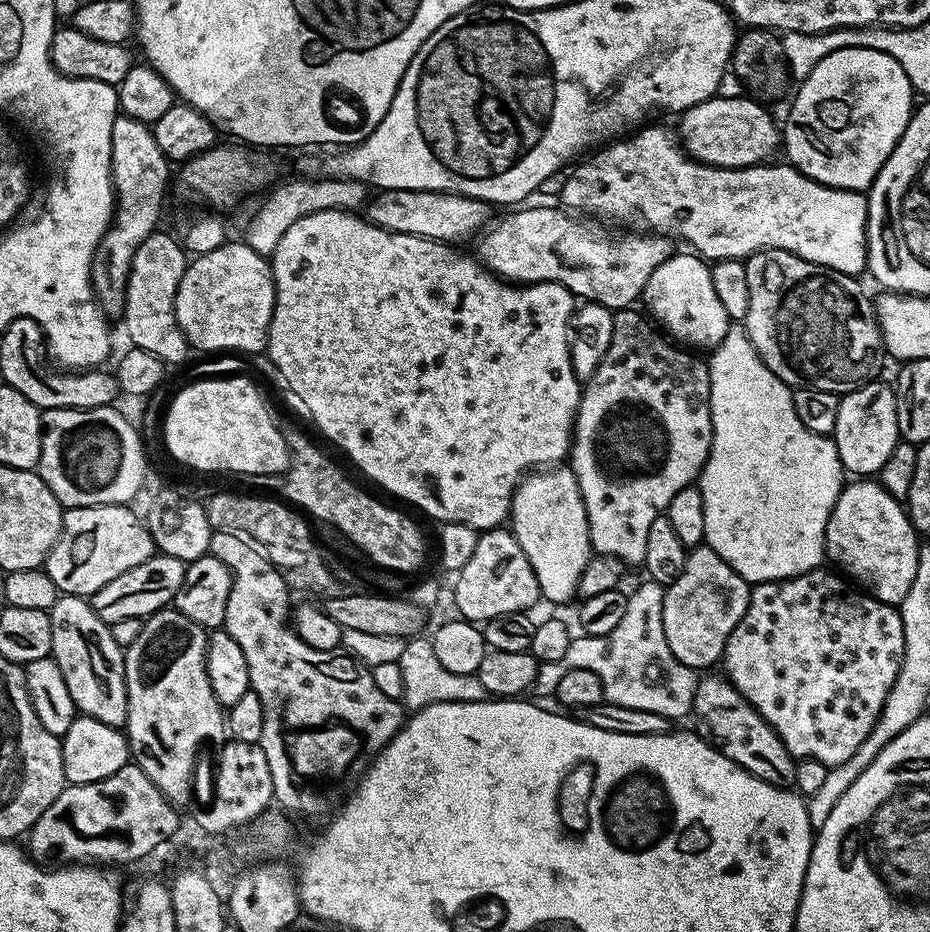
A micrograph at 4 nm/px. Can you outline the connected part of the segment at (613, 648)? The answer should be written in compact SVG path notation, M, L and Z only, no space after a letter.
M643 582L630 592L626 602L626 614L614 630L605 636L577 635L570 642L570 650L566 657L570 670L594 670L598 678L602 678L604 699L609 704L630 706L630 710L651 710L654 714L662 714L669 720L679 721L679 716L693 711L692 703L696 697L697 673L687 668L674 654L670 654L670 646L666 642L666 630L662 626L662 606L664 605L665 585Z

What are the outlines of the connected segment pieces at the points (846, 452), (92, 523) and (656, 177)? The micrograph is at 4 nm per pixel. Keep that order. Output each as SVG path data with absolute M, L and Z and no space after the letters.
M875 380L845 393L838 408L833 440L838 450L840 464L855 477L877 475L889 458L894 446L900 442L897 430L897 402L895 389L882 380Z
M107 504L93 508L70 508L62 518L58 542L50 550L42 567L65 596L91 598L106 582L114 582L118 574L142 566L157 551L145 521L139 520L128 506Z
M652 126L641 127L639 130L633 131L625 137L617 139L615 142L609 143L599 150L593 151L591 155L587 157L589 160L586 161L585 164L577 163L575 167L571 169L568 181L558 197L559 203L569 204L569 206L564 205L569 209L593 208L593 210L597 212L597 214L595 213L597 217L617 216L620 220L628 220L631 216L641 216L641 218L652 227L649 229L651 229L653 233L669 238L675 238L677 241L679 241L678 239L685 240L685 242L689 244L685 245L687 245L693 253L699 254L708 262L715 262L718 260L745 261L756 252L761 252L767 248L777 248L778 250L786 250L798 258L806 258L810 262L821 264L830 270L841 272L847 276L859 277L861 275L860 271L863 273L865 269L867 269L868 198L863 191L853 190L851 188L831 188L825 184L820 184L817 180L811 180L809 176L804 176L797 168L793 168L792 165L787 162L776 164L773 168L764 168L768 166L753 166L751 168L713 168L711 164L699 164L697 160L691 159L688 153L684 151L681 141L678 139L677 133L673 131L673 129L671 132L668 128L648 127Z

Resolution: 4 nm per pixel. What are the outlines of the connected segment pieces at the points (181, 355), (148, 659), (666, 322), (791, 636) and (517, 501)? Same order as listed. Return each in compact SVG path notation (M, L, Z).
M163 230L150 233L134 254L124 295L122 321L131 343L154 354L168 366L182 363L190 353L189 342L176 321L176 295L186 267L184 256L181 241L179 244Z
M174 606L162 608L144 620L142 630L134 642L124 649L124 681L128 691L128 751L131 759L162 790L164 797L176 807L184 807L192 800L192 771L200 744L207 740L223 741L226 736L226 712L210 686L206 670L209 633L201 624L186 618Z
M684 250L681 256L680 253L674 254L666 262L662 262L662 266L654 270L654 274L650 274L644 287L642 304L649 308L647 311L651 319L673 341L692 350L716 348L718 342L726 338L730 327L726 309L714 290L711 267L699 255L688 250Z
M821 566L806 574L798 574L789 580L775 580L755 585L748 593L746 614L742 622L734 626L724 647L722 672L728 683L736 687L738 694L742 694L742 698L746 698L746 702L750 702L750 706L754 706L754 710L762 714L762 718L774 729L778 738L782 738L786 750L793 758L800 762L817 760L818 763L824 764L825 769L829 769L844 764L854 754L854 750L858 750L858 746L866 742L866 738L874 730L904 657L904 627L899 611L893 605L883 604L882 601L869 595L867 591L853 586L839 571L827 572L826 569L827 567Z
M568 466L553 467L551 472L552 476L528 474L521 479L512 495L510 531L538 578L541 597L552 604L564 604L577 595L582 574L594 553L586 506L575 474Z

